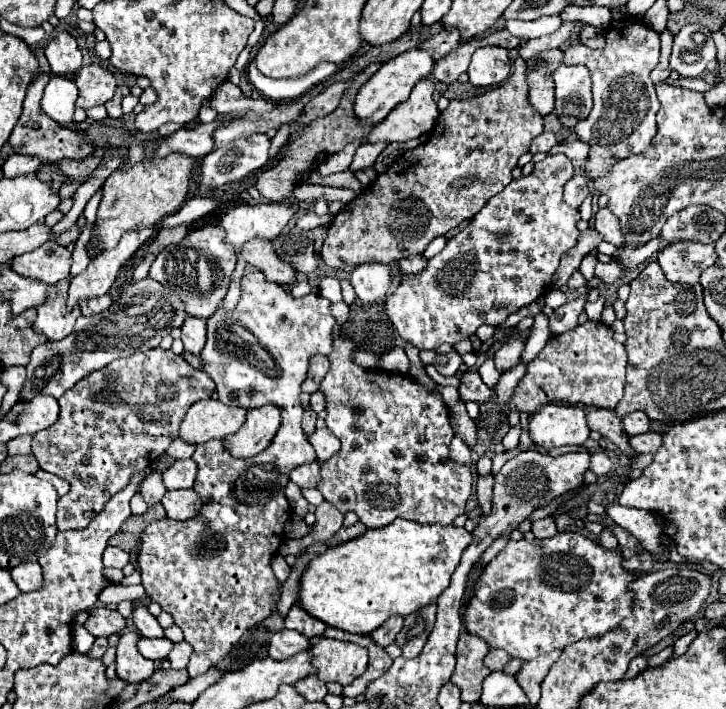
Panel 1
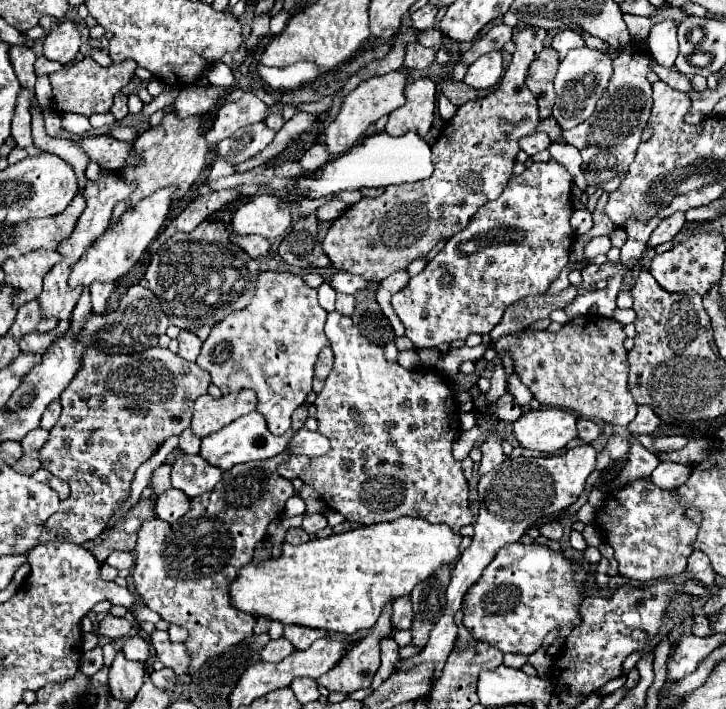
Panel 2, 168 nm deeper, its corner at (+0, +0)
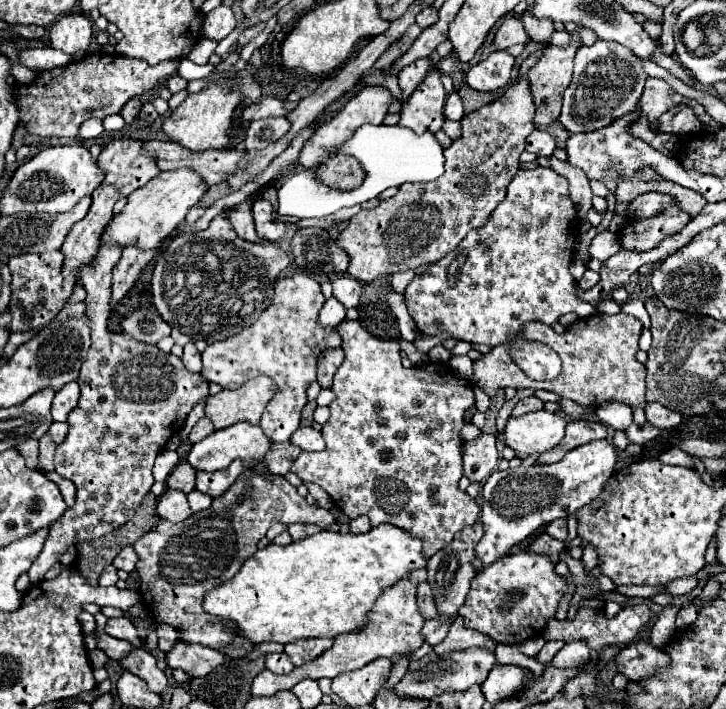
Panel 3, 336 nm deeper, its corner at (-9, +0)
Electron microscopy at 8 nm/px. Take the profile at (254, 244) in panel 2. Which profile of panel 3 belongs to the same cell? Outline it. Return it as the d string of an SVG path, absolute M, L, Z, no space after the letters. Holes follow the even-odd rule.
M242 202L242 204L234 206L232 212L230 212L230 222L232 222L234 230L238 232L238 236L240 236L242 240L248 240L248 242L264 242L264 240L258 238L258 234L256 234L250 204Z

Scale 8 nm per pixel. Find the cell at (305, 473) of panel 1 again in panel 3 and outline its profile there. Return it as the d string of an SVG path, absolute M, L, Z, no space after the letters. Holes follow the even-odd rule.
M284 442L284 444L274 444L270 454L266 456L266 468L272 472L272 474L280 474L280 476L286 476L294 464L294 460L298 458L302 450L298 450L298 446L290 444L290 442Z

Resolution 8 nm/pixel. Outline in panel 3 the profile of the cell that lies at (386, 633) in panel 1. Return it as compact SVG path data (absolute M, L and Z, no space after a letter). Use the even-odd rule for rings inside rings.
M424 582L418 586L418 608L420 608L420 614L424 620L432 620L436 618L436 606L434 606L434 596L432 596L432 590L430 586Z

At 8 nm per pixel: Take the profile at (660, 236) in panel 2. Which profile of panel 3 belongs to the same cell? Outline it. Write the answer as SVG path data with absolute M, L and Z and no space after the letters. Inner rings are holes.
M670 208L662 212L662 216L652 220L628 222L618 234L622 248L632 252L648 252L656 248L662 240L674 236L690 222L690 216L680 208Z

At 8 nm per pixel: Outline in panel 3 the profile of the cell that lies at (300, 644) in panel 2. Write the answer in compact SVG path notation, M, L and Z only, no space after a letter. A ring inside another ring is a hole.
M306 638L306 640L296 640L284 646L284 652L290 654L290 660L294 666L300 666L316 656L320 656L324 650L332 646L330 638Z

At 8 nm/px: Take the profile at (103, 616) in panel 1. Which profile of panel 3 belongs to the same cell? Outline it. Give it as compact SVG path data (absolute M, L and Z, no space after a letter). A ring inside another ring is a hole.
M110 618L106 628L104 628L106 634L114 636L114 638L120 638L120 640L130 640L130 642L140 642L138 638L138 632L134 628L134 624L130 622L130 618Z

